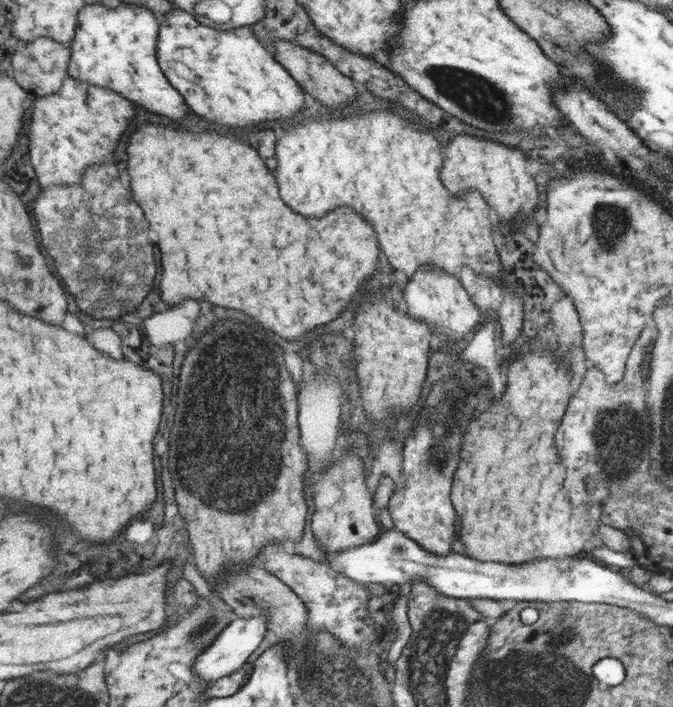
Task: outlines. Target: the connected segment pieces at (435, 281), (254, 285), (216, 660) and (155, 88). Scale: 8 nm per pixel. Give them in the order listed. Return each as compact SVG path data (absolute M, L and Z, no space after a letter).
M422 266L418 274L409 278L403 291L408 314L414 319L422 319L434 329L434 334L443 333L448 338L464 338L465 334L474 328L480 320L480 309L471 298L469 291L457 275L451 275L438 266Z
M146 122L132 136L128 154L130 154L130 172L132 172L132 178L134 178L132 186L134 186L135 198L138 198L138 202L142 202L142 206L144 206L144 210L146 210L150 222L152 222L152 228L160 234L162 250L172 250L172 252L164 252L166 268L164 268L164 280L162 280L164 298L170 304L180 304L188 296L206 298L206 300L210 300L210 302L214 302L218 306L236 308L236 310L242 310L242 312L250 314L264 328L270 328L270 330L274 330L276 334L280 334L284 338L298 338L298 336L306 334L308 330L338 318L342 308L358 292L360 284L376 270L376 262L378 262L378 254L380 254L378 252L378 240L376 240L374 228L364 220L362 214L358 214L352 208L342 206L342 210L334 210L334 214L326 214L326 218L302 218L302 216L294 218L292 208L286 206L284 200L280 198L276 178L264 166L262 156L258 156L258 152L252 146L248 146L246 142L234 138L232 134L224 134L224 136L216 134L216 132L196 134L196 132L188 130L188 128L170 128L170 126L162 126L162 124L156 126L152 122Z
M265 616L256 618L235 618L214 641L208 650L198 658L197 672L203 680L214 685L218 679L231 675L234 671L242 668L247 662L248 657L264 640L268 630L268 622Z
M124 2L120 7L109 7L104 3L86 5L86 9L82 9L77 38L72 42L70 76L116 90L139 106L182 122L182 118L188 116L188 104L182 92L172 86L158 59L161 28L160 17L149 7L136 3Z

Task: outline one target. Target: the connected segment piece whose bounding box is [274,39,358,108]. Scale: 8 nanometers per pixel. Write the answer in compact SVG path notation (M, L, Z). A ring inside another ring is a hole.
M276 39L275 48L275 58L278 62L289 71L290 75L297 79L301 86L305 88L306 93L312 95L322 106L326 106L327 108L344 106L344 104L350 104L350 102L356 98L358 92L356 92L356 86L352 84L350 77L338 71L337 68L325 58L325 55L310 51L310 49L306 49L292 41L282 39Z

